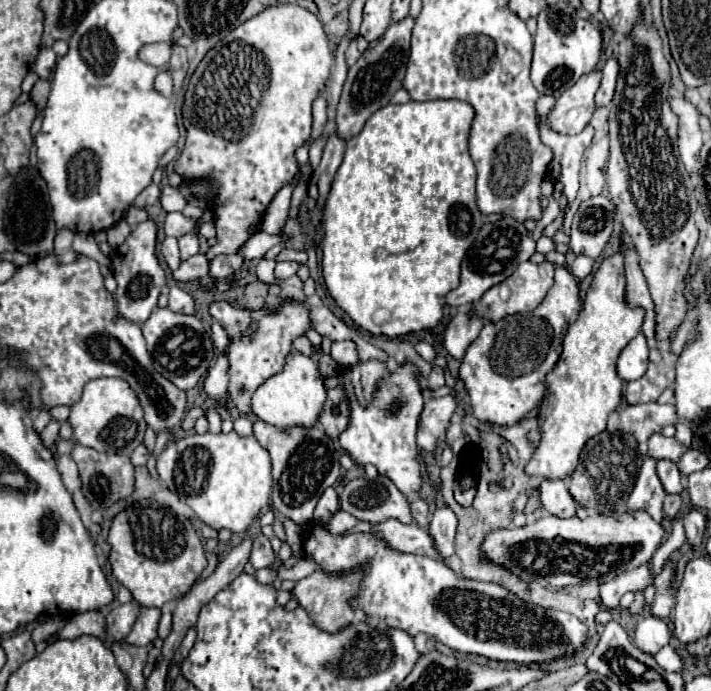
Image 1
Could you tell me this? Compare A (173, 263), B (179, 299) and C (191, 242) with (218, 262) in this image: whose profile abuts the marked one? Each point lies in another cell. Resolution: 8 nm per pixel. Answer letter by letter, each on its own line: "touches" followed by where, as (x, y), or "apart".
A: apart
B: apart
C: apart

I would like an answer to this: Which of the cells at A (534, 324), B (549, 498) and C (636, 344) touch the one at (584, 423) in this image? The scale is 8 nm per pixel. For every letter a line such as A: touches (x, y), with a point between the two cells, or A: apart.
A: touches (560, 353)
B: touches (554, 479)
C: touches (620, 354)

